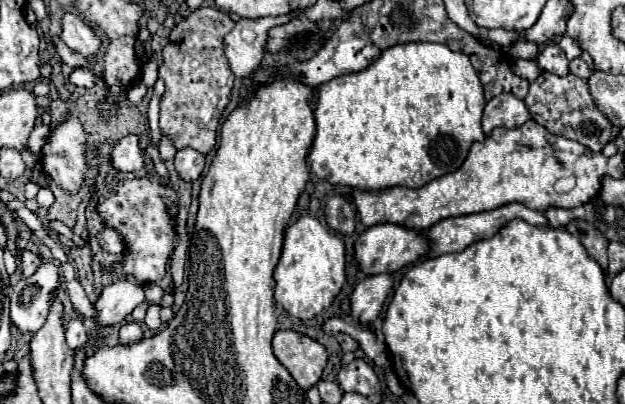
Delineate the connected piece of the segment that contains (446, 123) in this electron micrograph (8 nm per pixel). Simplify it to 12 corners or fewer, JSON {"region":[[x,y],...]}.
{"region":[[445,44],[317,88],[311,172],[357,190],[455,172],[485,96]]}

